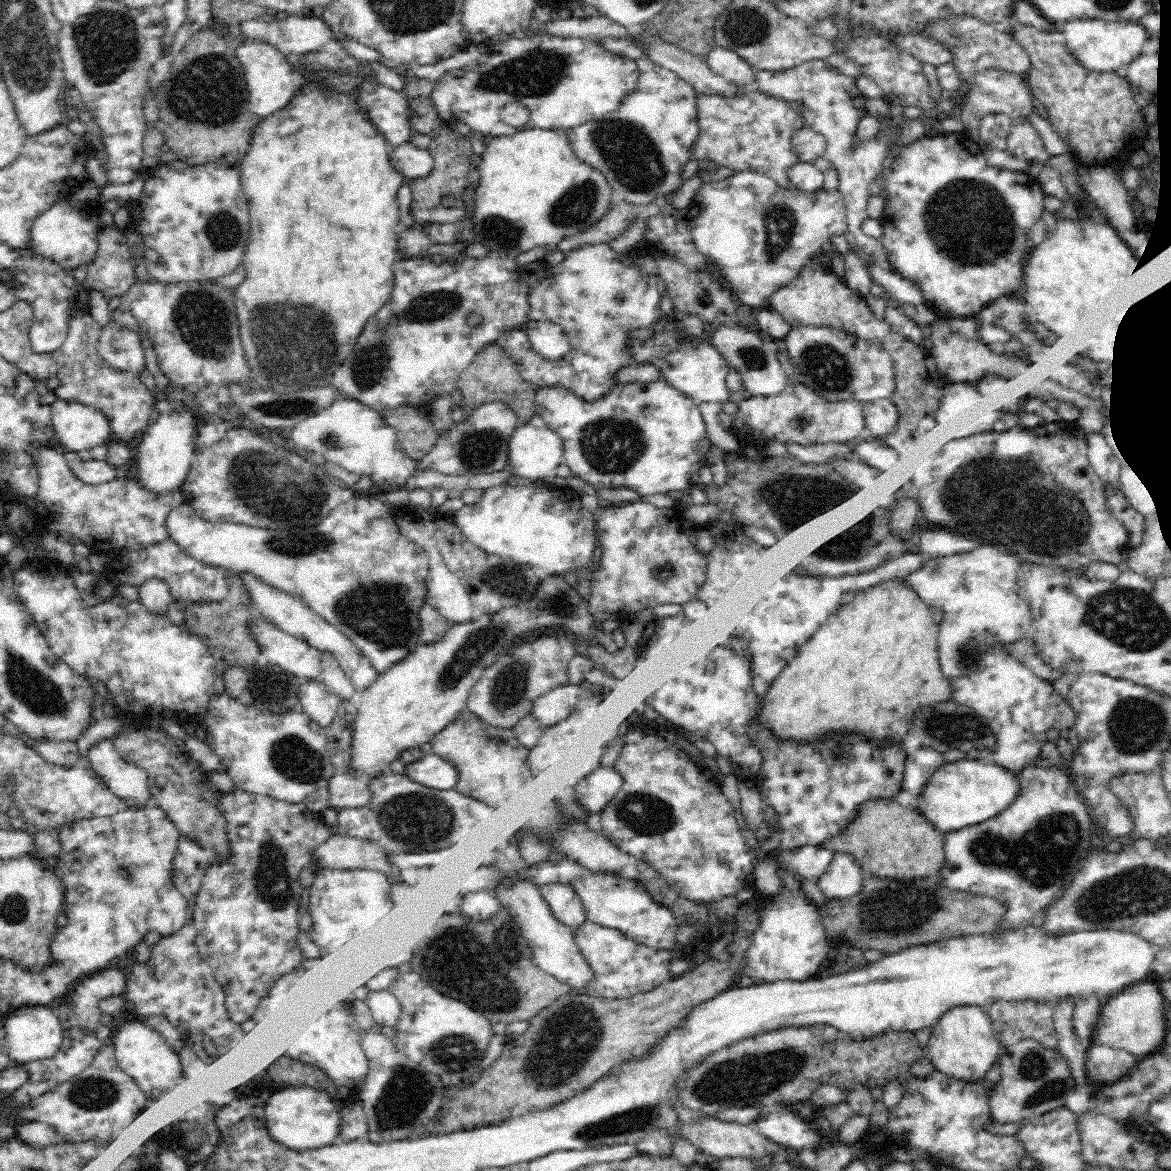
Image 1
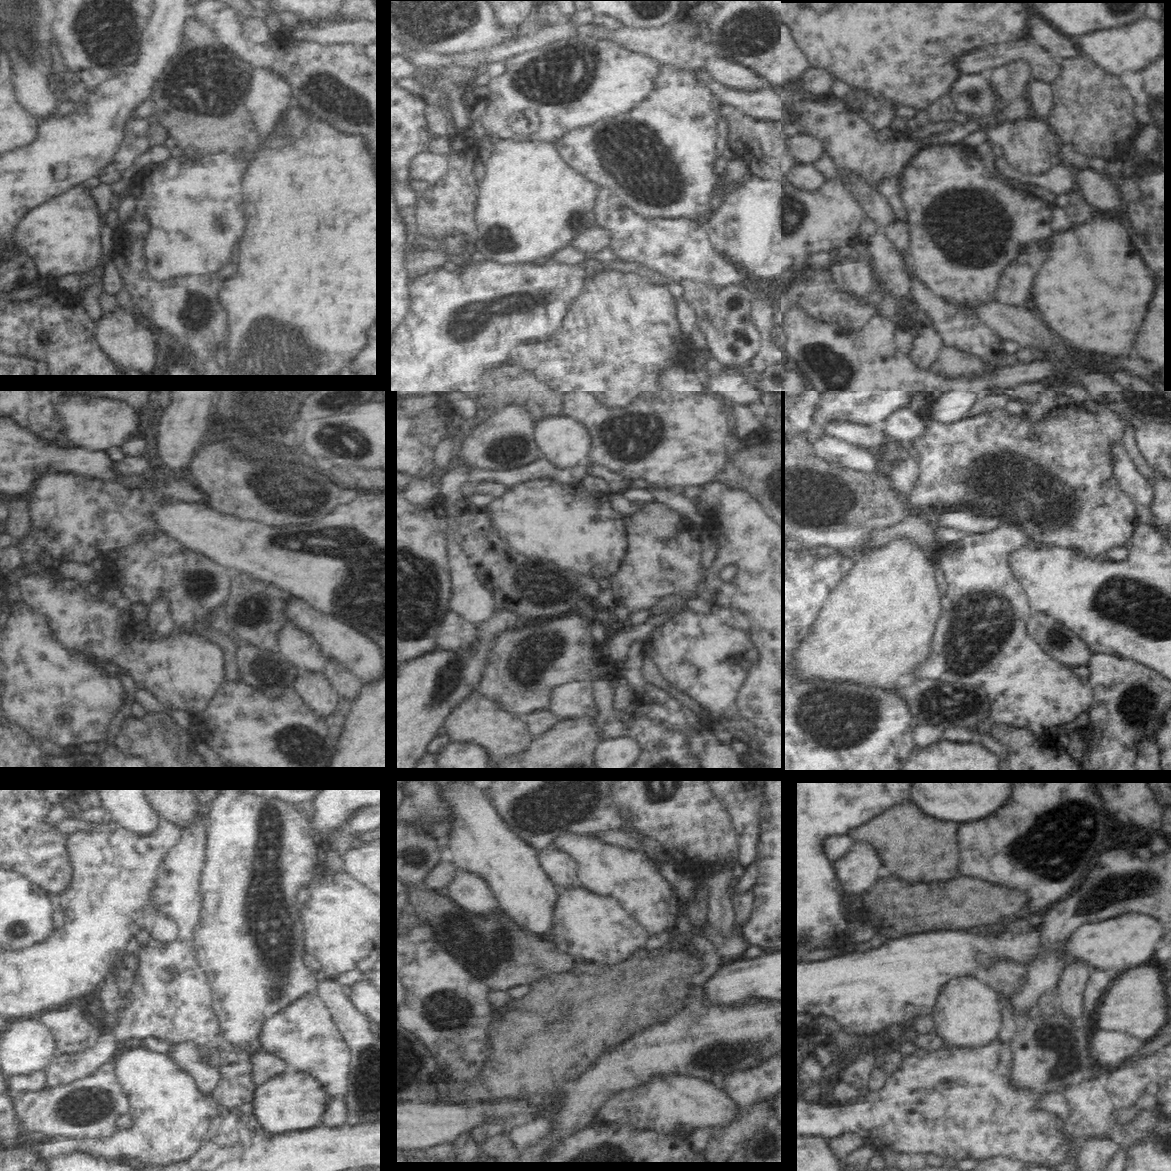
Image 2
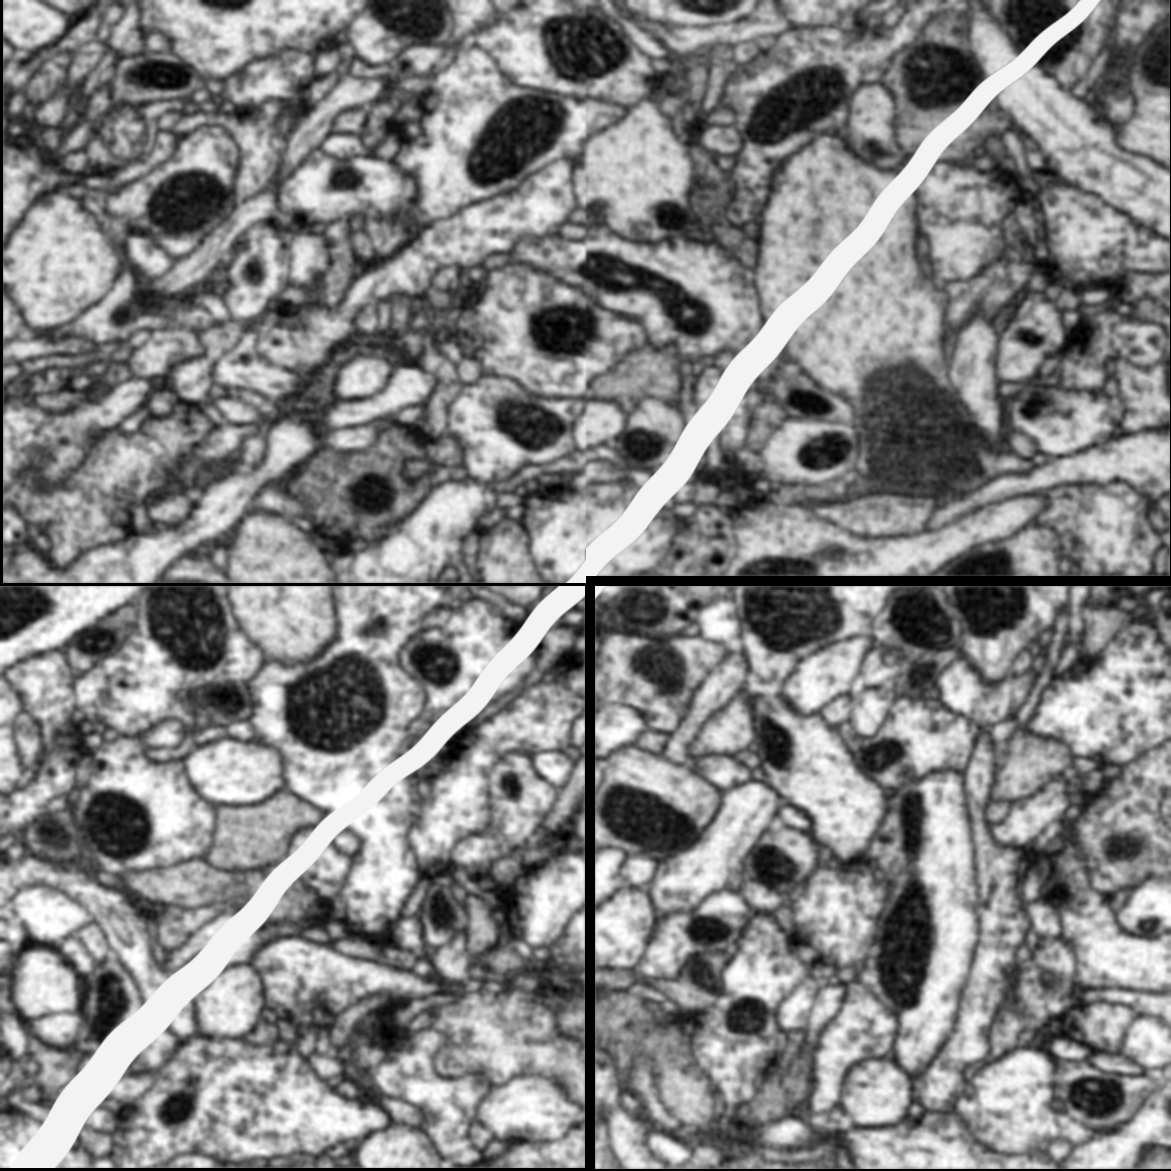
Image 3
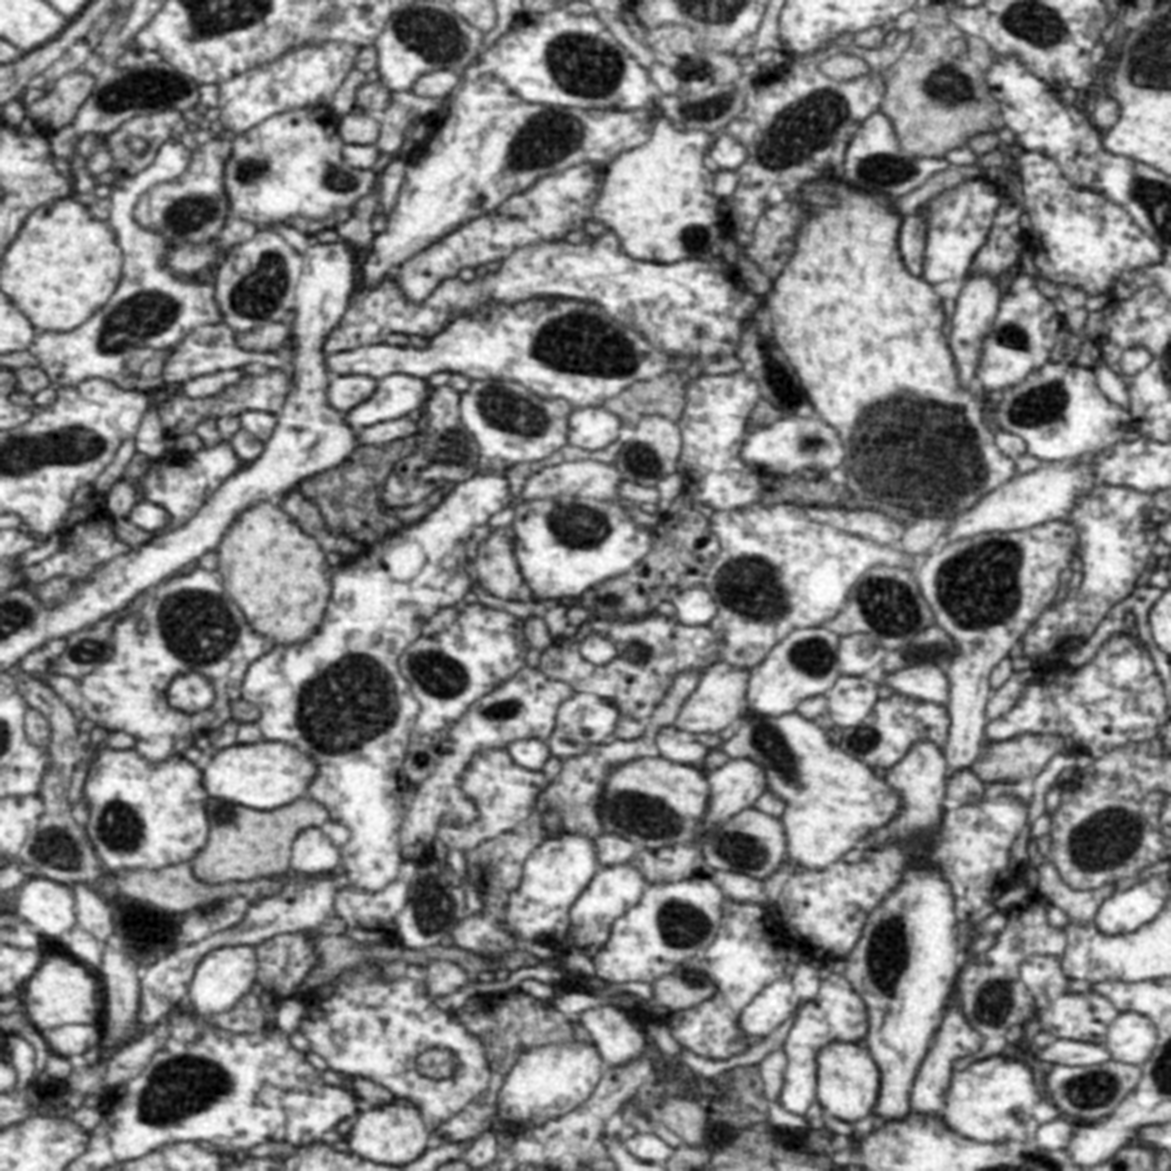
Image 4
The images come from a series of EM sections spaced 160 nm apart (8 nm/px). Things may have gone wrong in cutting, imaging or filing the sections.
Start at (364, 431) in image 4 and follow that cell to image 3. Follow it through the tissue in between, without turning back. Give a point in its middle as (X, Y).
(358, 437)

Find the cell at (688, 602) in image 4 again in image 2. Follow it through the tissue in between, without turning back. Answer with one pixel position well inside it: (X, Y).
(470, 598)

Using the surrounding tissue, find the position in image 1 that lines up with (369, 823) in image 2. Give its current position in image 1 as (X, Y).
(373, 807)

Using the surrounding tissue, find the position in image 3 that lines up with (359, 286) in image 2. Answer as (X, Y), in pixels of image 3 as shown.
(784, 282)

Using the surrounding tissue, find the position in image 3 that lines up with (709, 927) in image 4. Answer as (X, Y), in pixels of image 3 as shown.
(729, 934)

